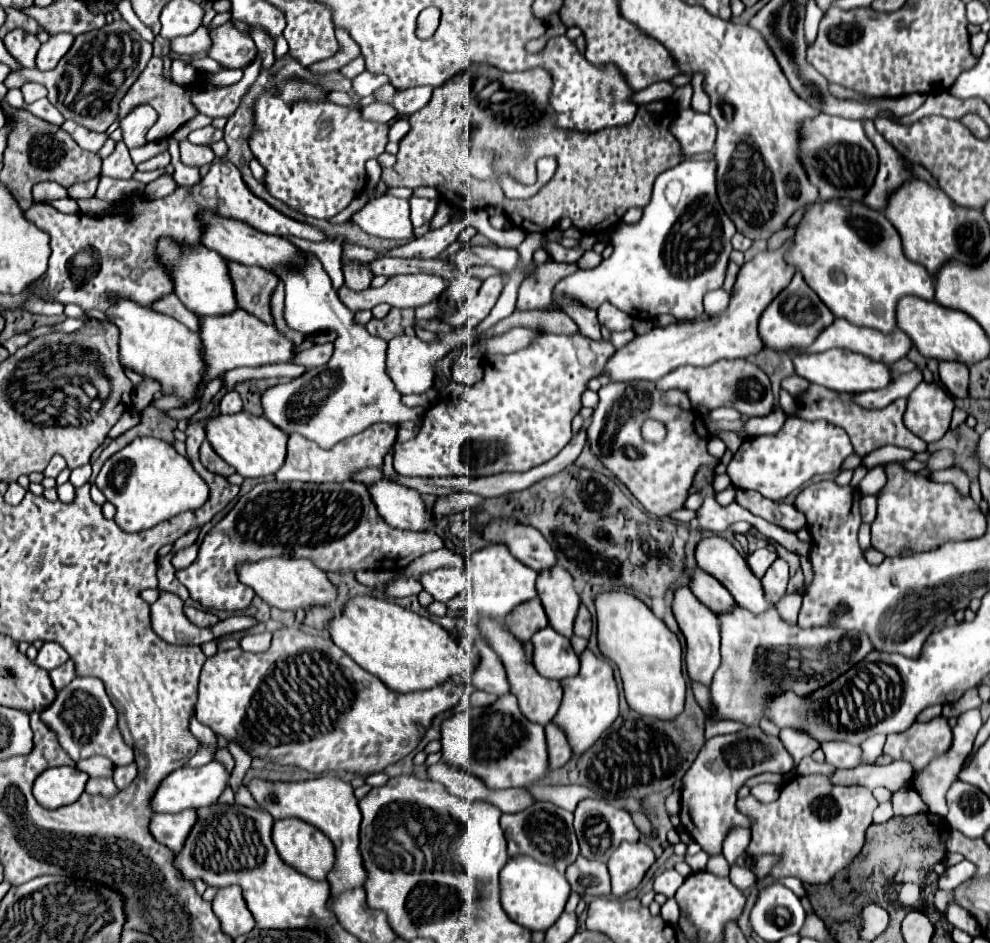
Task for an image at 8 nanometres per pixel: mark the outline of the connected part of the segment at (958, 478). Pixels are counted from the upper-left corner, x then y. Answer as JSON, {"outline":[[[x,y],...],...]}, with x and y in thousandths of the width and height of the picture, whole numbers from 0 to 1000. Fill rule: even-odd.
{"outline":[[[961,494],[961,496],[955,496],[955,498],[942,501],[940,503],[940,509],[944,509],[944,511],[961,511],[971,524],[973,524],[973,511],[979,511],[977,501],[973,501],[967,494]]]}

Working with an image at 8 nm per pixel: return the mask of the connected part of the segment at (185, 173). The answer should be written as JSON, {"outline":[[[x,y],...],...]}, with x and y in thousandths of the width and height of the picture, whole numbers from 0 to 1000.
{"outline":[[[175,145],[170,147],[170,160],[173,163],[173,174],[176,177],[175,191],[177,191],[179,199],[201,195],[203,193],[201,178],[193,178],[193,176],[183,174],[181,152]]]}

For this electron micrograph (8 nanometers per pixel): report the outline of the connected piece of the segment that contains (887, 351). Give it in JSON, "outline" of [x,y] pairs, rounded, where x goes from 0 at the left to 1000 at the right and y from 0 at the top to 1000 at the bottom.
{"outline":[[[843,337],[843,341],[831,350],[823,365],[819,365],[813,373],[833,373],[837,369],[854,369],[884,384],[902,386],[908,380],[916,378],[920,371],[920,361],[910,350],[892,354],[882,348],[868,348],[858,339]]]}

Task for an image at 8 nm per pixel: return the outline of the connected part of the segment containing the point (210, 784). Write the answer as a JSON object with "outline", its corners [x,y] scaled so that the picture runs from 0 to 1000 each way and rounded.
{"outline":[[[211,808],[203,814],[179,814],[161,831],[157,842],[153,844],[151,855],[157,863],[161,863],[161,861],[177,863],[177,861],[183,861],[189,857],[209,855],[209,853],[215,853],[223,844],[229,829],[231,829],[231,821],[225,814],[225,810],[221,810],[221,808]]]}

